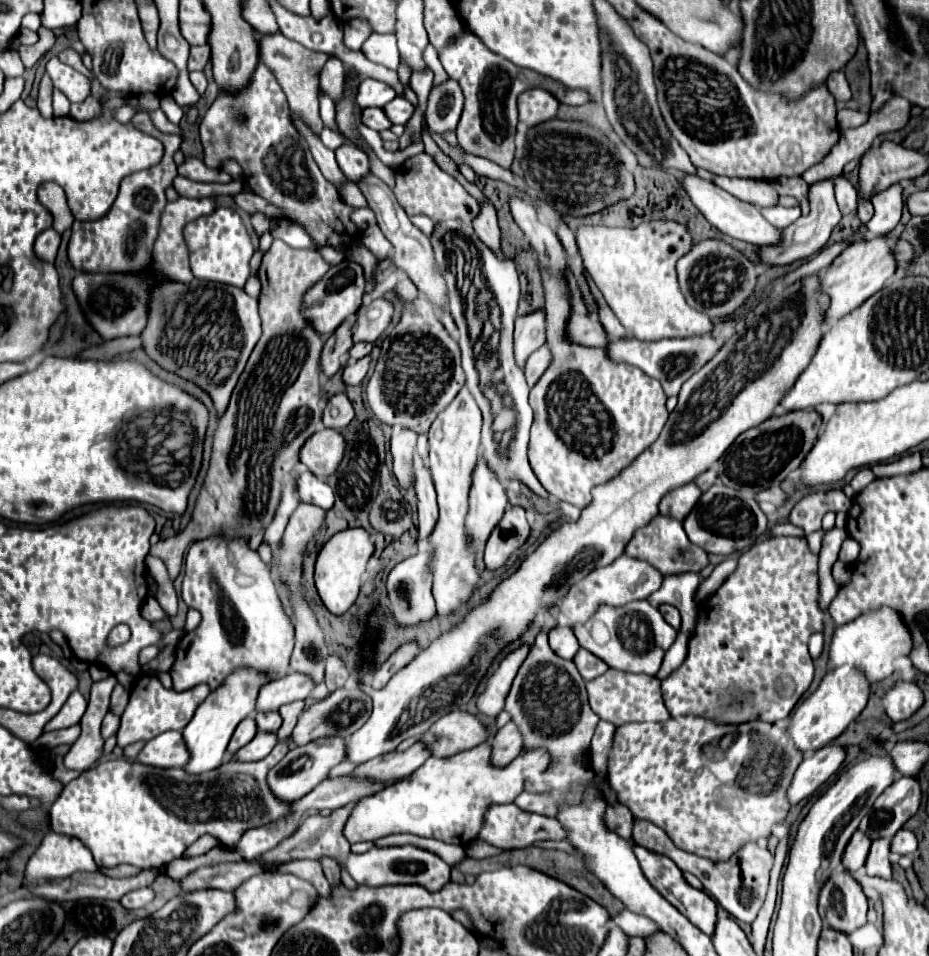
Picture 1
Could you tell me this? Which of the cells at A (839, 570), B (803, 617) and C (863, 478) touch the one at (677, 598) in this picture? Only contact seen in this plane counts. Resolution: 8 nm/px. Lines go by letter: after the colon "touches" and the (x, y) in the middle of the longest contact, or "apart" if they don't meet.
A: apart
B: touches (696, 621)
C: apart

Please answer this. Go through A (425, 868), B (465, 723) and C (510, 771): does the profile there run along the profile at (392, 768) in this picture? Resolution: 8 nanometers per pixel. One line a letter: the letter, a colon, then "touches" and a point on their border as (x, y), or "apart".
A: apart
B: touches (425, 747)
C: touches (409, 774)

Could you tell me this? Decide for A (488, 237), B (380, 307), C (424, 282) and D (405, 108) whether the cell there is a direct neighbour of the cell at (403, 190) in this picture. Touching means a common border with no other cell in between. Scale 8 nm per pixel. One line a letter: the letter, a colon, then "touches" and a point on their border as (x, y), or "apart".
A: touches (476, 213)
B: apart
C: touches (399, 204)
D: apart

